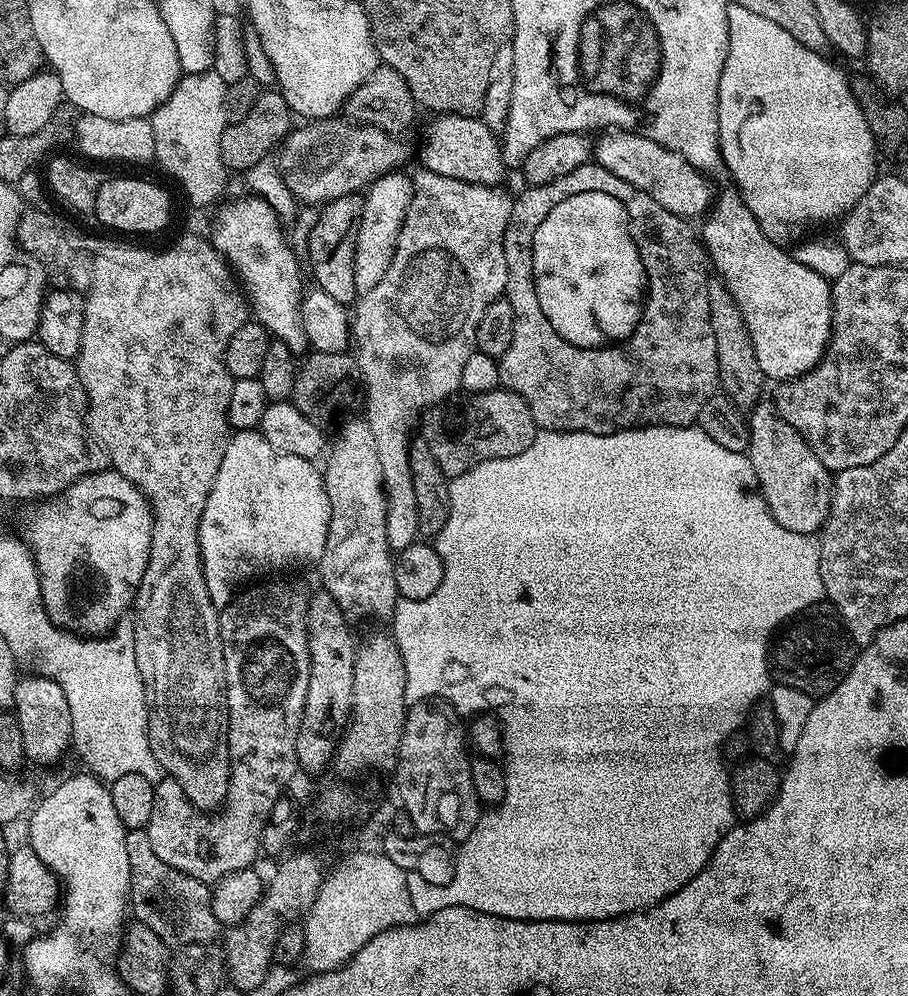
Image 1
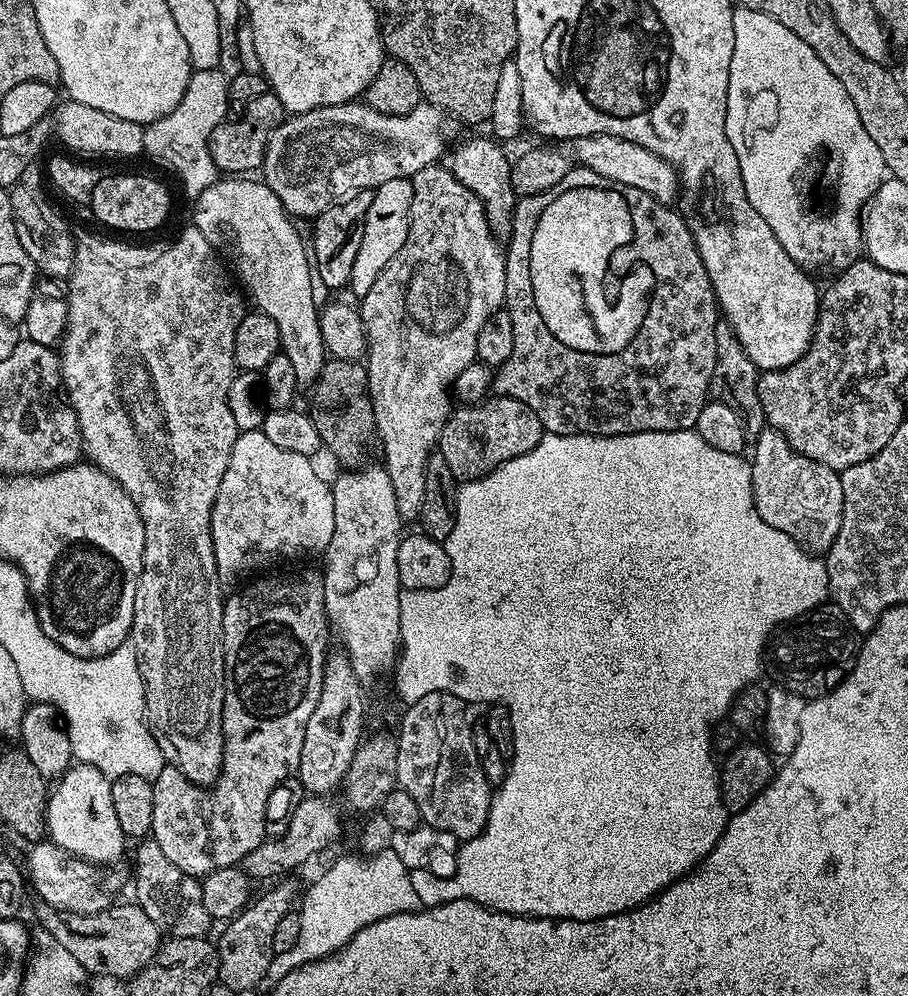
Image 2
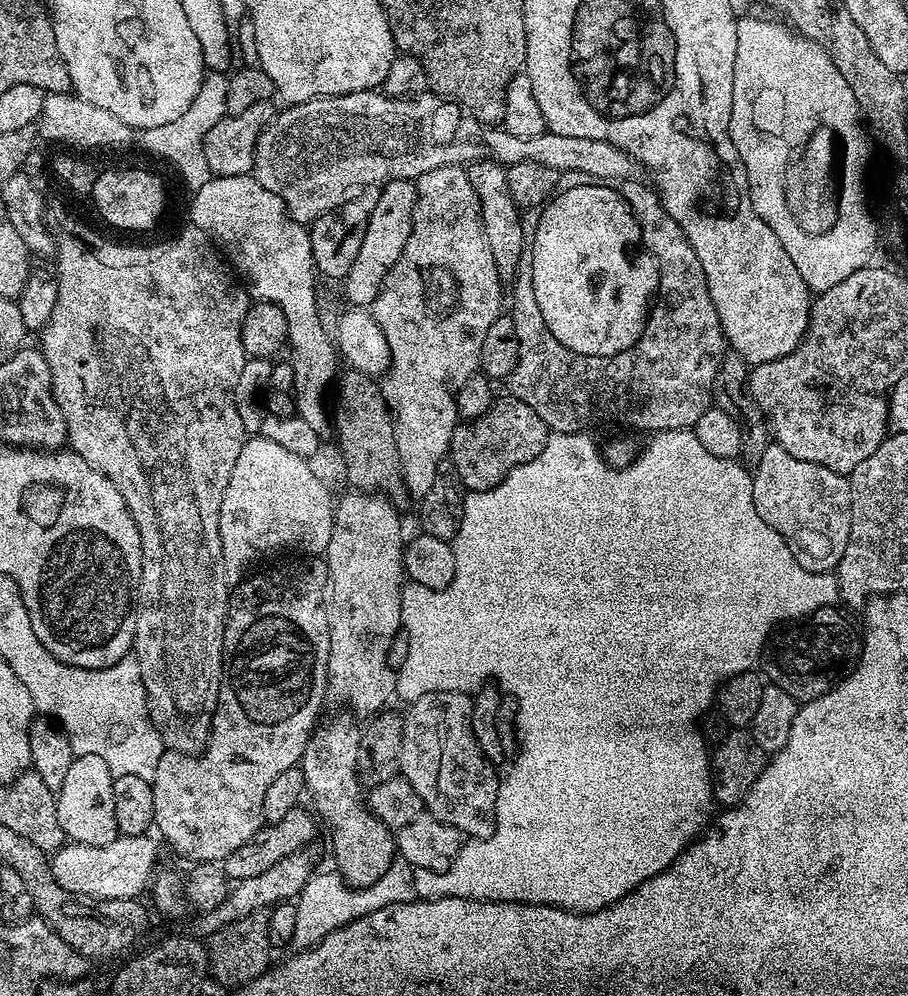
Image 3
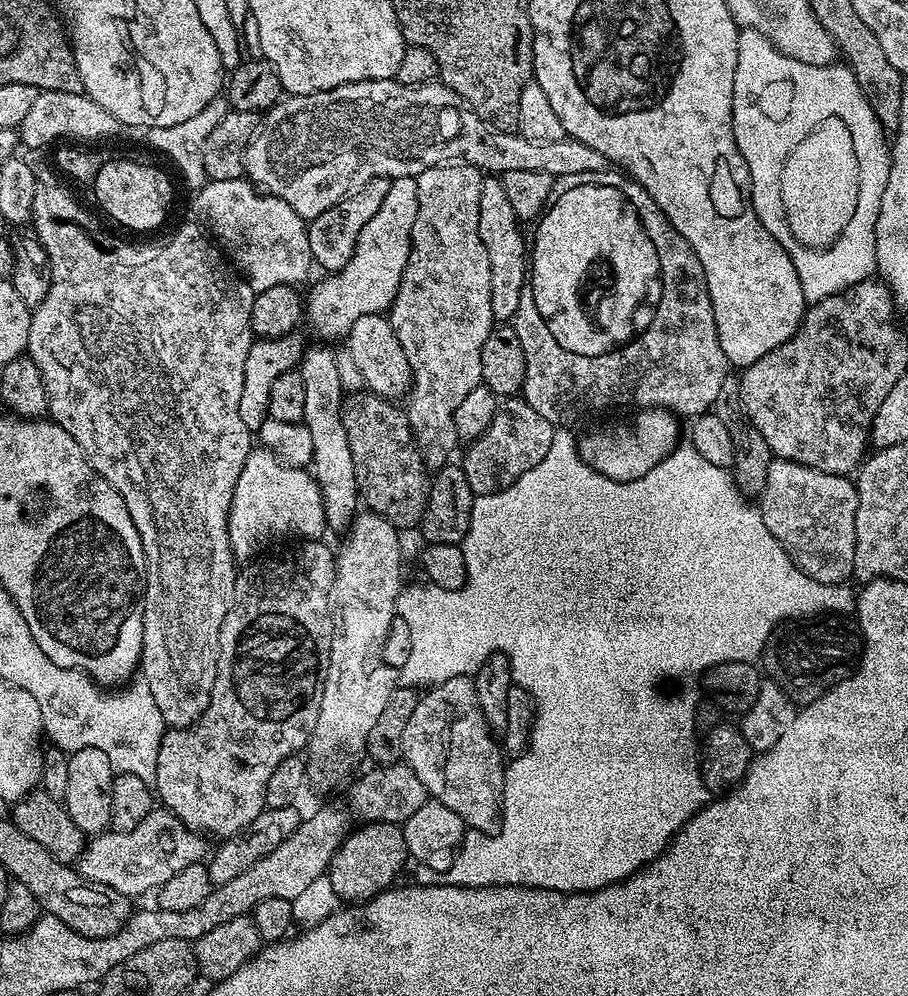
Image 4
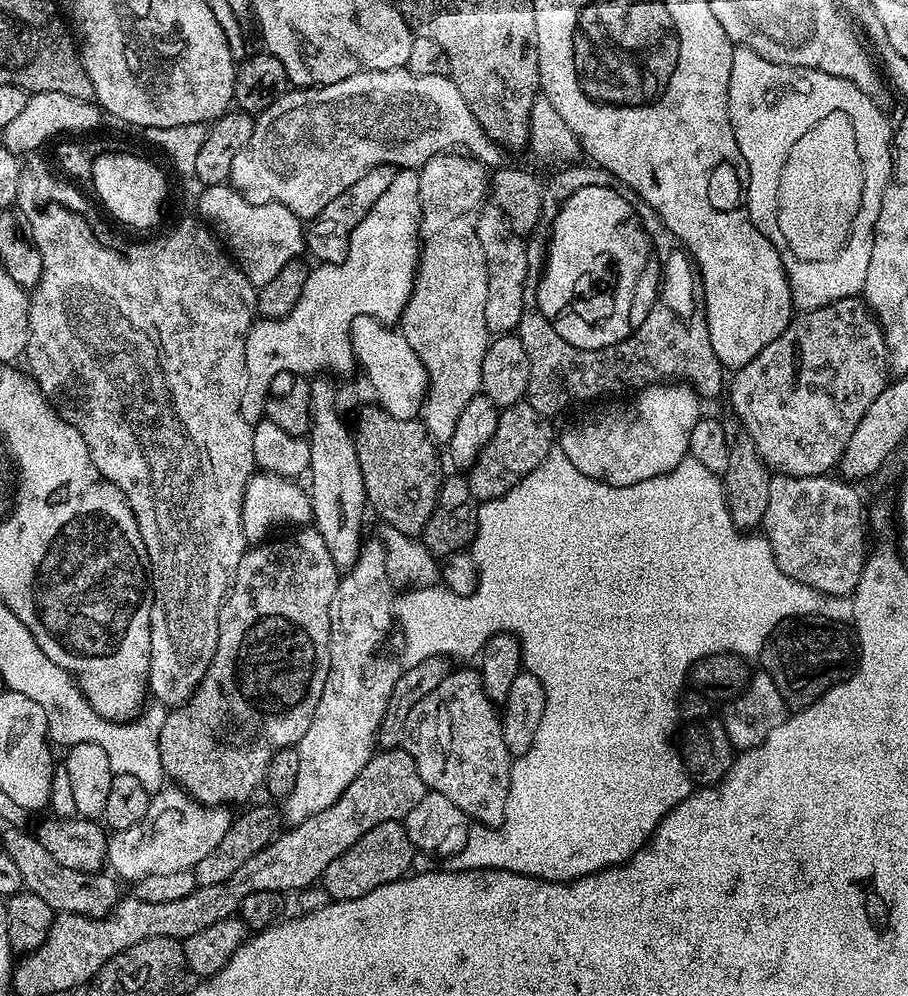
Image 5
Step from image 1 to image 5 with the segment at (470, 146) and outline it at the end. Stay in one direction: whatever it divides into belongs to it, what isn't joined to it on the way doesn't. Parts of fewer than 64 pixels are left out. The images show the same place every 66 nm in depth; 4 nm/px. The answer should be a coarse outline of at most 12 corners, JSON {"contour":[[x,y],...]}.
{"contour":[[485,203],[478,243],[488,267],[486,326],[519,329],[528,277],[525,237]]}

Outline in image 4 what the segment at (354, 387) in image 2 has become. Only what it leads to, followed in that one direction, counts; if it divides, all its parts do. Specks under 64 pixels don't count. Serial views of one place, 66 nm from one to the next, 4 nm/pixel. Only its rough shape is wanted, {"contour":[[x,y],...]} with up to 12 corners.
{"contour":[[349,391],[340,413],[359,499],[415,529],[430,472],[407,415]]}

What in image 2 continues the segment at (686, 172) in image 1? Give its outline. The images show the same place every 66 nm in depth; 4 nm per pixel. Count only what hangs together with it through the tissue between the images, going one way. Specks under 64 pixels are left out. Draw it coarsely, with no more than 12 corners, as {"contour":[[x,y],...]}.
{"contour":[[610,134],[570,147],[581,167],[671,205],[676,169],[658,154]]}

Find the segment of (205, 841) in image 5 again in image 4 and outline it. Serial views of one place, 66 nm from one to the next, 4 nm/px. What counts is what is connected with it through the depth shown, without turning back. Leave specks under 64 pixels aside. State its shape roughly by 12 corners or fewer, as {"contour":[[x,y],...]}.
{"contour":[[167,810],[87,841],[78,871],[129,898],[205,859]]}

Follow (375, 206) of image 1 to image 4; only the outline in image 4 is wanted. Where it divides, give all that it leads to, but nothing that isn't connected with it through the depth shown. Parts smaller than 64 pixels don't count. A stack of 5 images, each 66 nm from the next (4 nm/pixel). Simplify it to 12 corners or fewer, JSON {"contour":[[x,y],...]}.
{"contour":[[398,176],[356,254],[306,300],[321,341],[391,309],[418,218]]}

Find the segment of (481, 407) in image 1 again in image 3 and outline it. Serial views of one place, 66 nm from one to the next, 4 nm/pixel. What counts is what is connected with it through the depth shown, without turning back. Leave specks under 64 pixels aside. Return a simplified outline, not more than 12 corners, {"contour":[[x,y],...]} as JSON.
{"contour":[[493,399],[457,423],[450,459],[468,492],[538,458],[550,430],[530,406]]}

